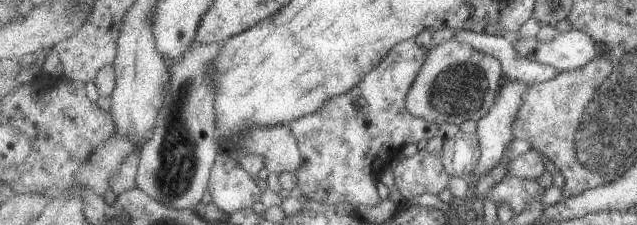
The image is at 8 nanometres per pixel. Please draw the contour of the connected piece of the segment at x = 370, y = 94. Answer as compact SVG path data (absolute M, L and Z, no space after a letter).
M417 38L400 42L374 70L347 94L329 99L318 111L295 119L288 125L298 140L303 164L296 175L303 199L338 205L353 203L356 206L374 207L380 199L380 172L383 165L390 165L393 159L408 147L408 143L418 143L422 139L432 139L438 133L437 123L412 115L407 108L407 95L418 77L430 48L420 45Z

